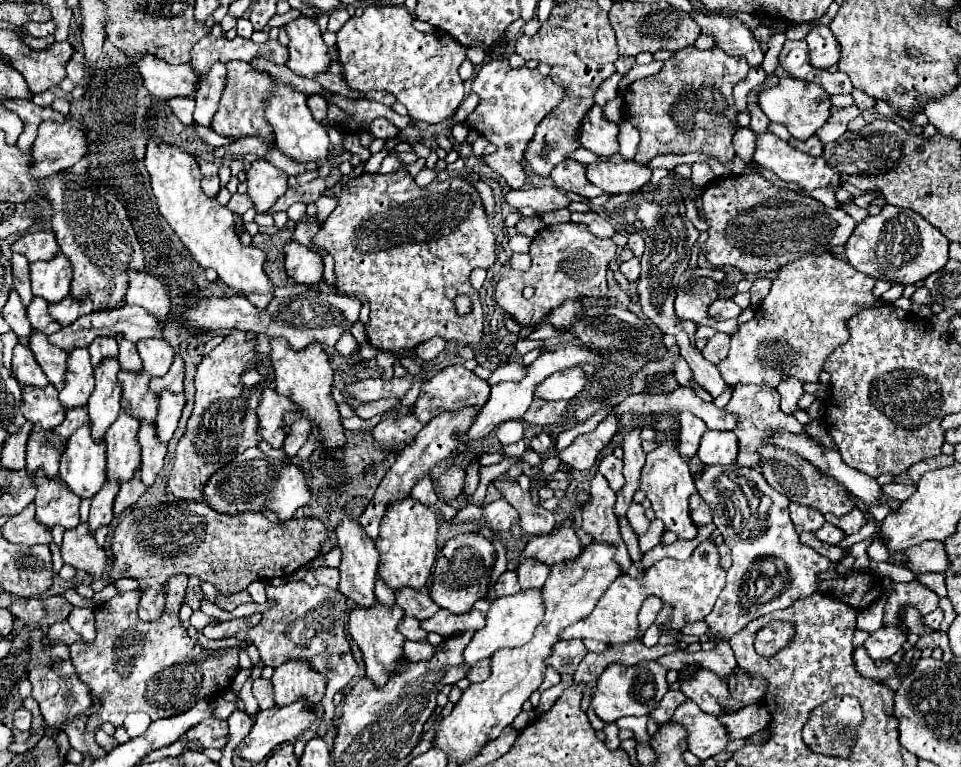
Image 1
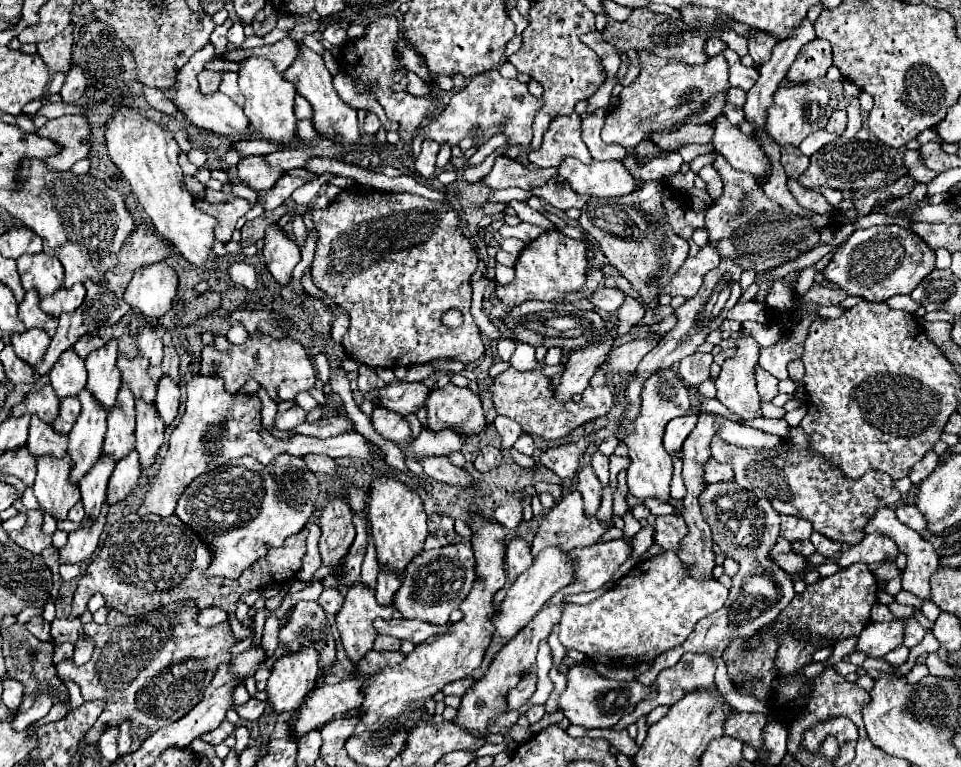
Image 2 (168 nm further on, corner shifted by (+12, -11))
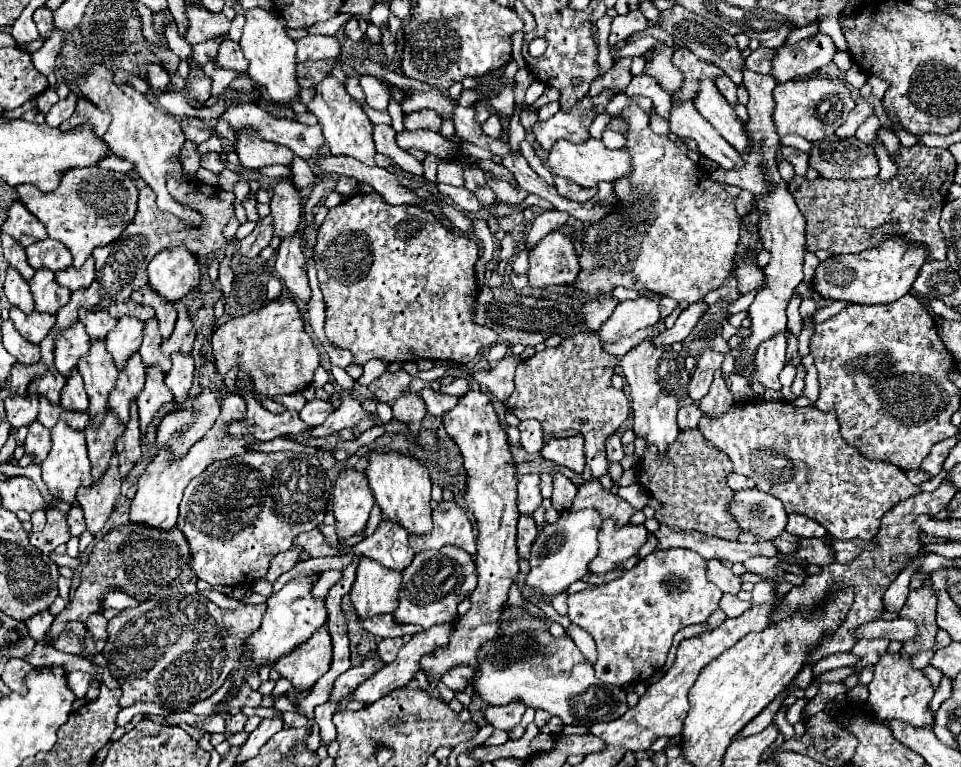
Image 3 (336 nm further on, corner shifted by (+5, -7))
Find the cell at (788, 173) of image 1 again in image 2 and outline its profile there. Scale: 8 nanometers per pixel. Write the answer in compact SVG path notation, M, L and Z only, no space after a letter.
M721 113L713 119L713 147L719 151L735 169L747 171L755 177L759 175L769 175L771 173L771 163L769 157L763 153L759 143L751 139L751 135L745 135L739 131L739 127L731 125L727 117Z

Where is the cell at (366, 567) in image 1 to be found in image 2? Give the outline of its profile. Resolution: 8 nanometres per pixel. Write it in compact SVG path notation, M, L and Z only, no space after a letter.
M333 497L325 505L321 515L321 539L319 539L321 561L325 565L331 565L331 569L339 569L353 539L355 539L353 509L343 497Z

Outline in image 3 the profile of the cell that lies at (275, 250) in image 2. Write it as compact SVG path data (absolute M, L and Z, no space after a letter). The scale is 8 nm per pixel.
M282 179L274 187L274 197L270 203L272 219L274 219L274 235L280 239L288 239L298 233L300 225L300 211L302 199L296 195L296 189L290 179Z

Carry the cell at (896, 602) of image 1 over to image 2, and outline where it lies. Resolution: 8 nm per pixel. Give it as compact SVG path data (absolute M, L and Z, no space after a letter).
M893 619L889 623L869 623L857 641L857 651L869 657L885 657L889 651L903 645L903 621Z

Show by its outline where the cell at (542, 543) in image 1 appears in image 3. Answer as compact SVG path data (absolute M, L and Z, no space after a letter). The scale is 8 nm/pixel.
M588 481L588 483L578 487L574 503L568 511L572 513L572 511L578 511L578 509L594 509L594 511L600 513L602 519L616 521L618 527L626 525L630 521L632 513L634 513L634 509L630 507L628 501L620 499L614 493L604 491L600 481Z

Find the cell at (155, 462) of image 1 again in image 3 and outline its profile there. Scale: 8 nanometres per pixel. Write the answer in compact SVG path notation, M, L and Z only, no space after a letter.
M148 369L146 371L146 385L138 397L138 415L140 415L140 431L146 433L148 425L152 423L154 415L158 413L160 407L166 403L172 403L172 393L164 383L164 375L158 373L158 369Z

